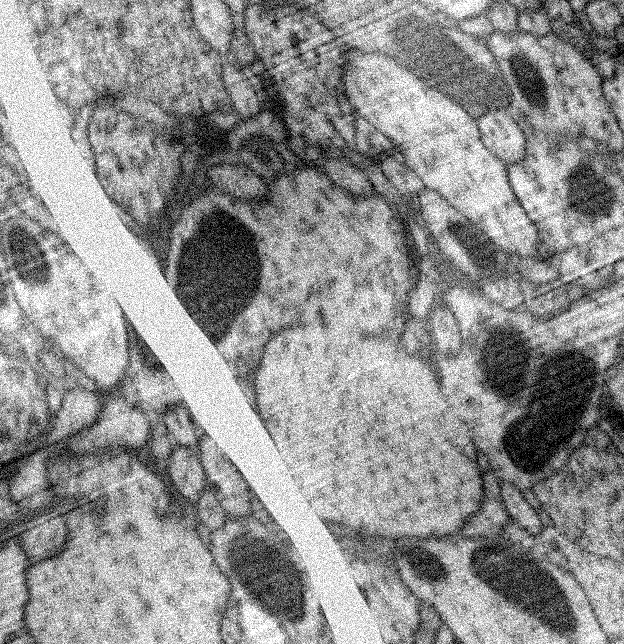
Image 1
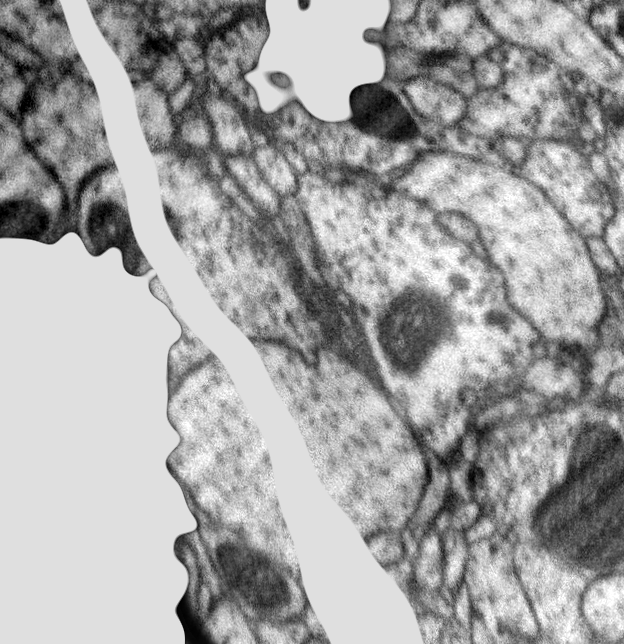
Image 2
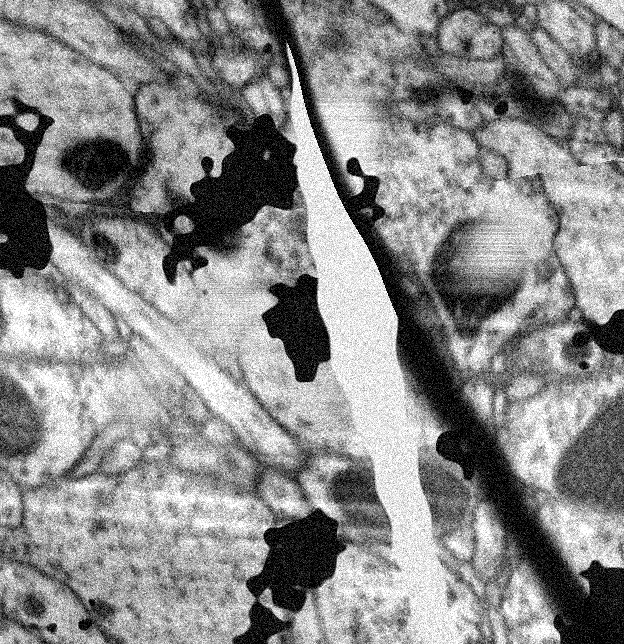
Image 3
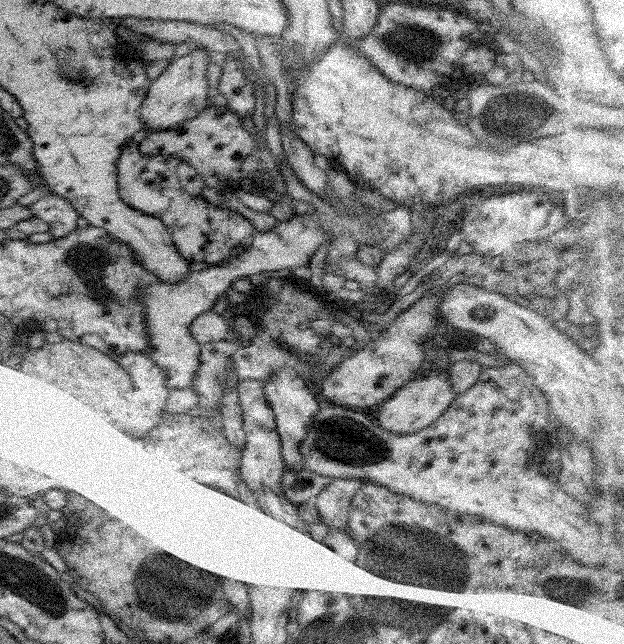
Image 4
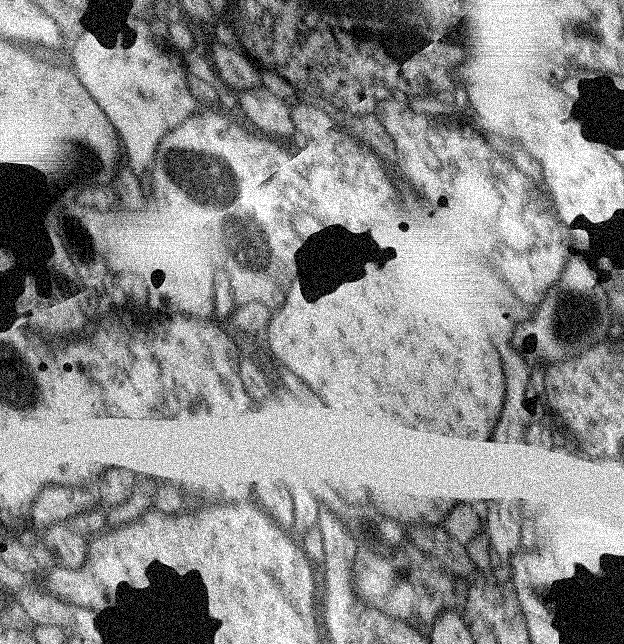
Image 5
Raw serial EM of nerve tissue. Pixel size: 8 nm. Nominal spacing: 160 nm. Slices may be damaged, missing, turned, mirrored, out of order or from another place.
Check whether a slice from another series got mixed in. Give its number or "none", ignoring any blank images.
4

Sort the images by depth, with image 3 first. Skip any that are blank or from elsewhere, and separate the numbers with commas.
3, 2, 5, 1

